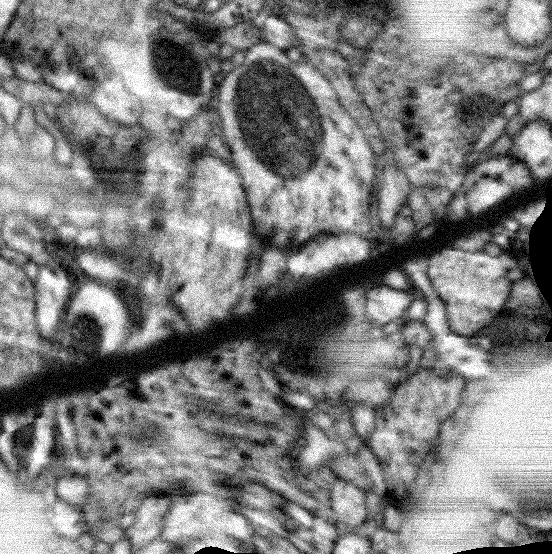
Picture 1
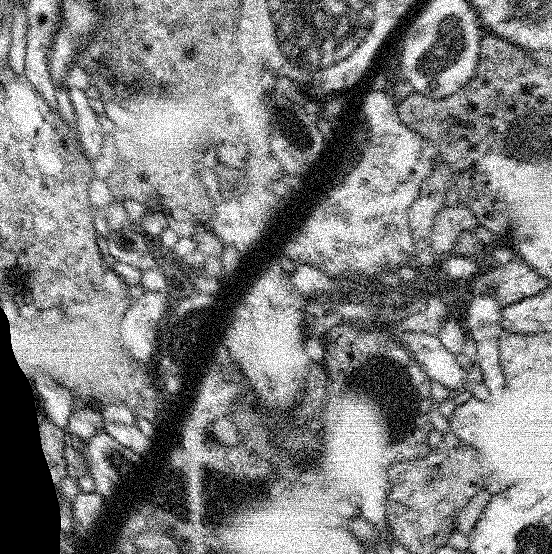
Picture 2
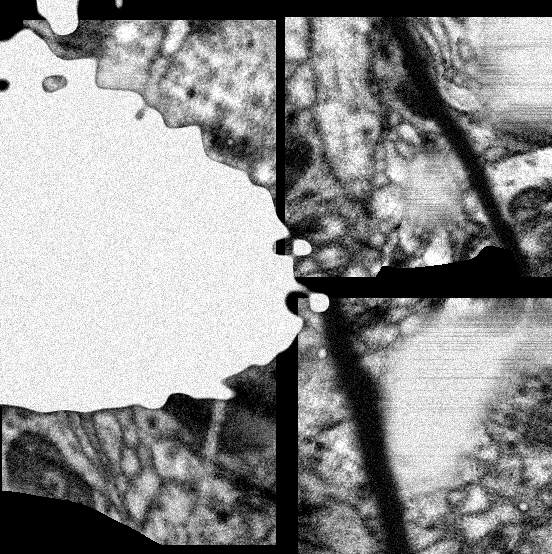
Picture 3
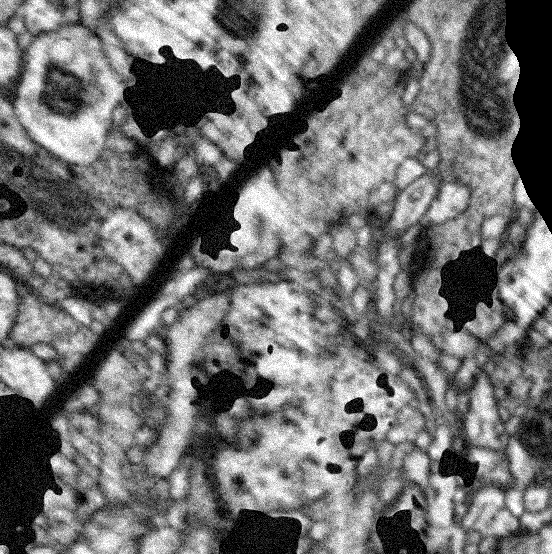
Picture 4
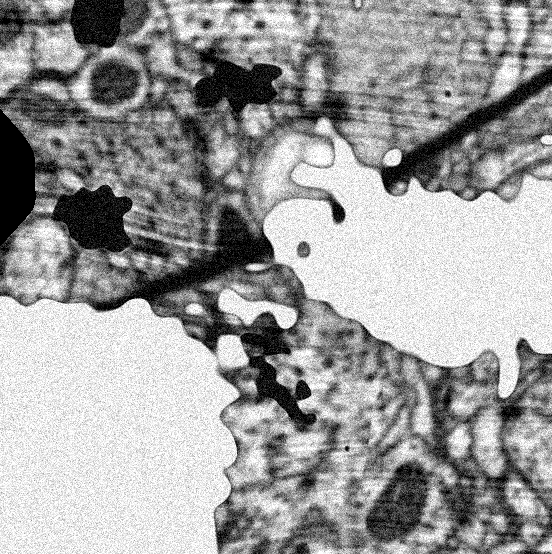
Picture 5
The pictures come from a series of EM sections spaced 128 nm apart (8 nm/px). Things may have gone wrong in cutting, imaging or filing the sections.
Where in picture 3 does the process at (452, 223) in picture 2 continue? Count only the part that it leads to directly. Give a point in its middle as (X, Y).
(478, 528)

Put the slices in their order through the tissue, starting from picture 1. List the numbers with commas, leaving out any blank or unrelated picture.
1, 2, 3, 4, 5

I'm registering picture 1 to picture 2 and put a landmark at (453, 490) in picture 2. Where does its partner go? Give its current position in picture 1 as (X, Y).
(433, 409)

